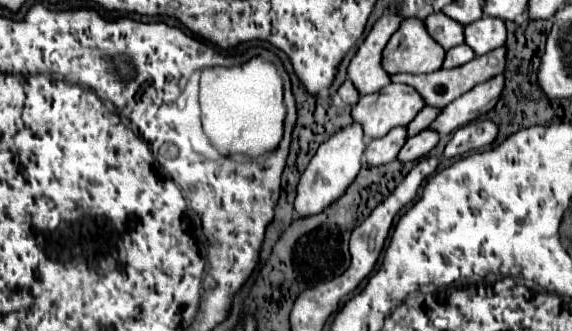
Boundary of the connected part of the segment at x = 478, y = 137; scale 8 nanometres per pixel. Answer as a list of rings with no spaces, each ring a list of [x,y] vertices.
[[[488,118],[479,119],[459,128],[445,146],[445,158],[457,158],[467,152],[483,150],[497,140],[498,126]]]

